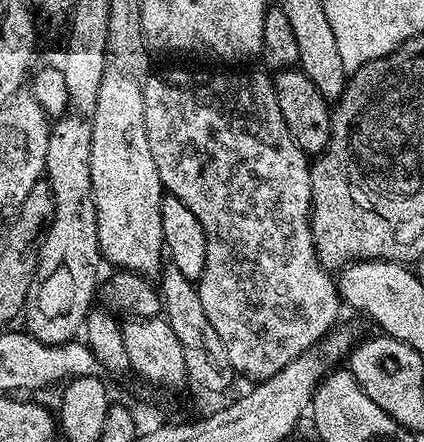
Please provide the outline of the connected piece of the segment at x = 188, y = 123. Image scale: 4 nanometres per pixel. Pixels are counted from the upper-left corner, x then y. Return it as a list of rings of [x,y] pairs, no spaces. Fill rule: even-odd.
[[[160,70],[157,74],[151,74],[142,82],[150,156],[154,156],[154,164],[158,164],[158,176],[165,191],[182,200],[182,204],[186,204],[186,208],[198,216],[206,236],[206,268],[198,280],[202,309],[214,332],[218,332],[222,344],[226,344],[226,356],[230,356],[233,371],[237,375],[245,374],[252,378],[253,383],[265,382],[274,376],[274,372],[282,372],[282,368],[286,368],[286,364],[293,362],[299,354],[309,353],[337,325],[336,317],[342,311],[337,279],[318,260],[312,239],[312,171],[309,155],[298,148],[298,144],[294,144],[290,128],[286,128],[286,120],[282,120],[282,111],[278,109],[273,79],[267,73],[215,74],[212,70]]]

